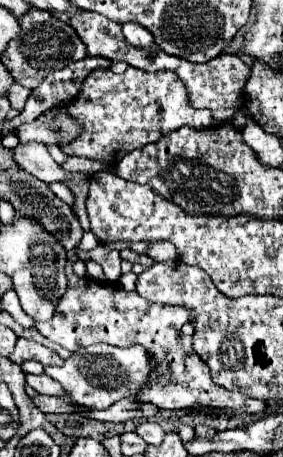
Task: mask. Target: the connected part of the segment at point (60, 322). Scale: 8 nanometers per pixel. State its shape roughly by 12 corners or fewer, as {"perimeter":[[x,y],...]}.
{"perimeter":[[76,276],[40,334],[76,352],[140,344],[154,368],[132,398],[260,414],[212,382],[192,316]]}

